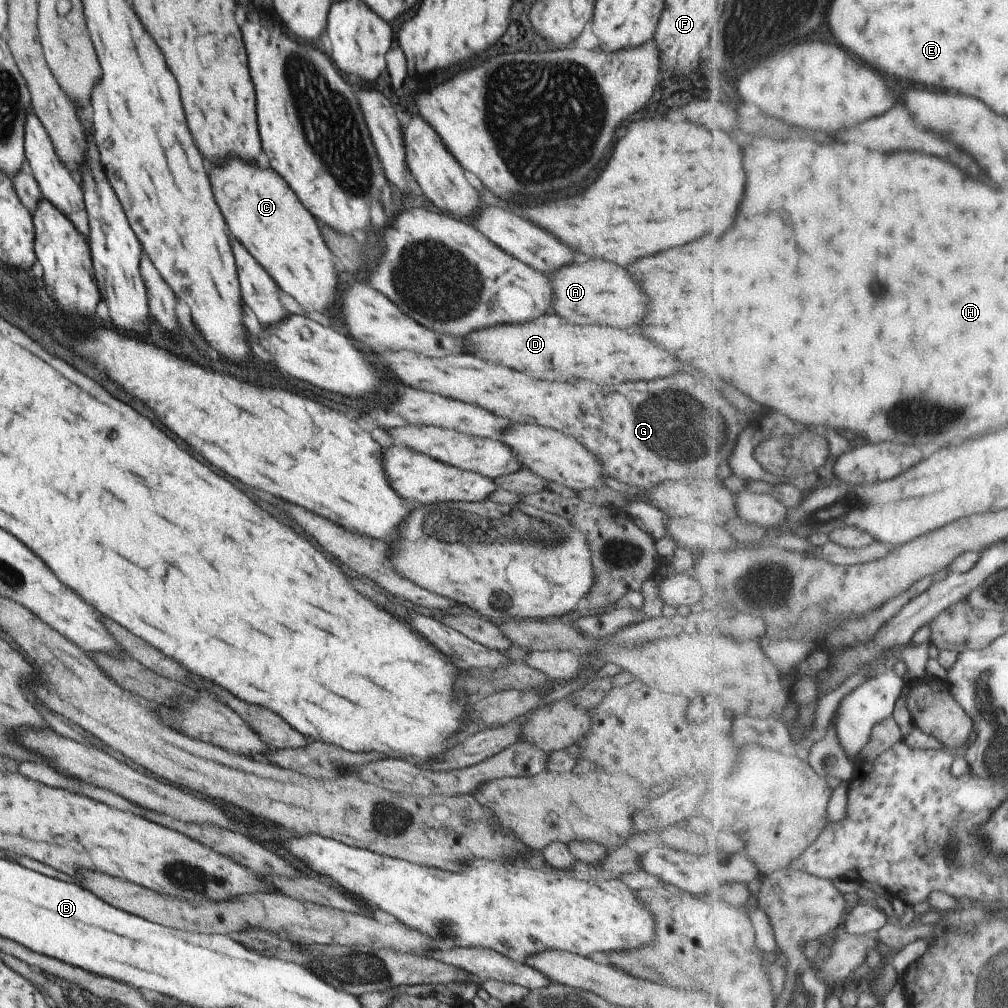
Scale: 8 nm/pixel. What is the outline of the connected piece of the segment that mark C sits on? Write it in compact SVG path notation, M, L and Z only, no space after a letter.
M227 160L221 166L213 166L209 172L213 196L229 232L271 280L295 300L297 310L303 308L305 312L329 314L335 308L339 268L336 264L331 266L331 252L325 246L313 216L305 212L295 194L285 188L285 182L275 172L259 170L259 166L241 160Z

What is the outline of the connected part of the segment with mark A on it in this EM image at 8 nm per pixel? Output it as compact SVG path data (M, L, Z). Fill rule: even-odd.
M603 260L571 262L546 275L553 287L549 311L577 326L608 326L633 331L635 324L647 312L647 296L625 268L607 264Z

